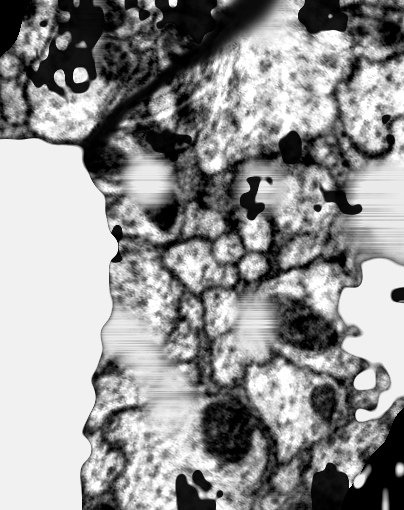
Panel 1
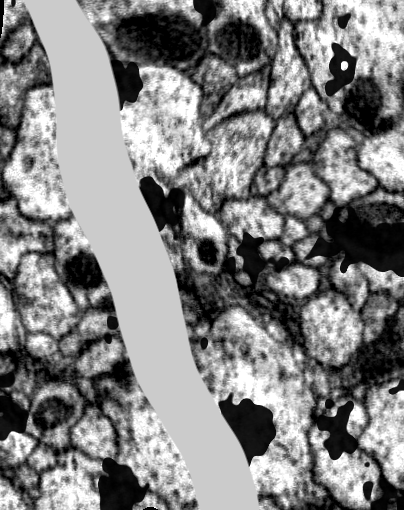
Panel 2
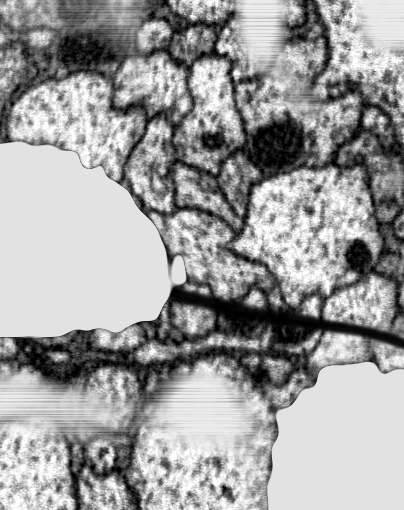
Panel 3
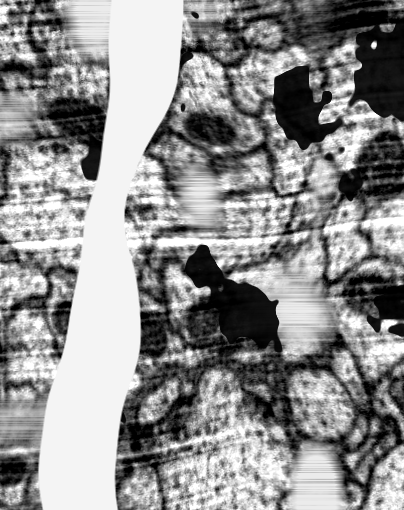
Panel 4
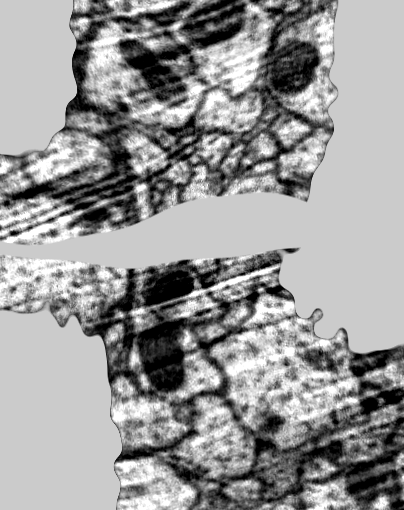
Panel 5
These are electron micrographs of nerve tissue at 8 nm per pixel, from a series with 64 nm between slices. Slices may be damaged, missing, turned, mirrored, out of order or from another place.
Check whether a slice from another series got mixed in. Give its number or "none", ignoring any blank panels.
none

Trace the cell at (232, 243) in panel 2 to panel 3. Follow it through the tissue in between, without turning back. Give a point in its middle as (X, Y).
(195, 319)

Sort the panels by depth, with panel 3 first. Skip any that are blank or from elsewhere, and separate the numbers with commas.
3, 5, 4, 1, 2

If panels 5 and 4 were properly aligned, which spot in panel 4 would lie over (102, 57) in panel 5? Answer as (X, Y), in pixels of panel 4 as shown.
(403, 346)

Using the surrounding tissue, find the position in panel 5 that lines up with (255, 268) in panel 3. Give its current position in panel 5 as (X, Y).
(242, 307)

